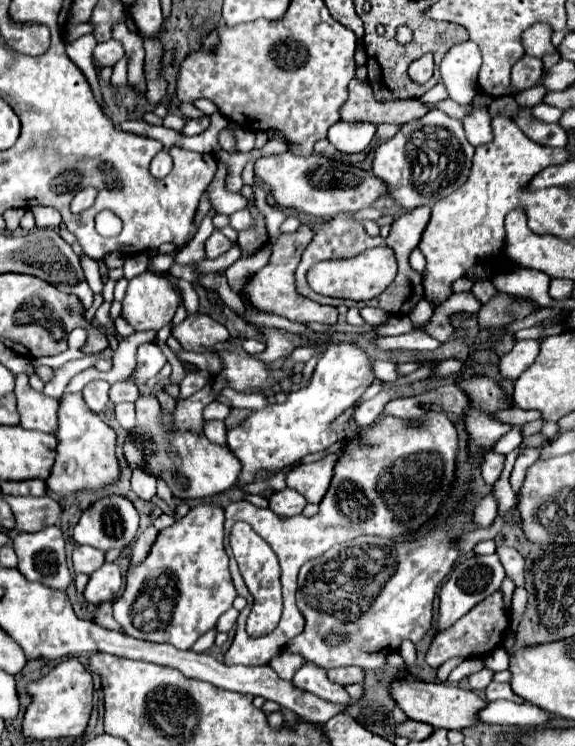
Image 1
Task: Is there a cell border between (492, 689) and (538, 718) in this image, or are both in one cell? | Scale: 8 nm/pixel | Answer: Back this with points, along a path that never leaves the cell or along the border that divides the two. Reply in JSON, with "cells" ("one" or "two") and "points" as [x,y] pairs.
{"cells":"two","points":[[487,702],[494,702],[499,700],[508,700],[517,704],[522,704],[524,702]]}

